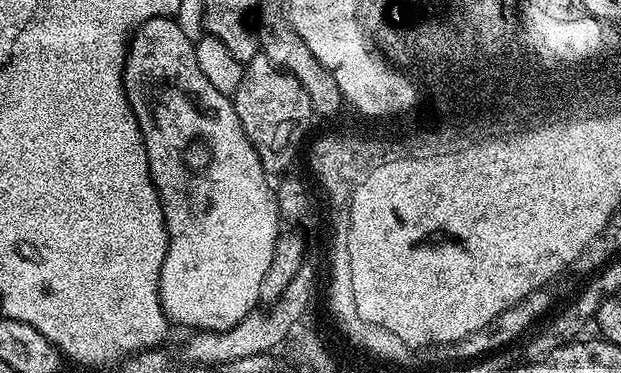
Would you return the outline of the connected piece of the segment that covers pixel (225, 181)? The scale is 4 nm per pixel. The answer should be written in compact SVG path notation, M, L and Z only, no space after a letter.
M155 16L133 31L124 54L124 93L128 95L128 104L136 115L140 133L146 146L148 165L152 175L152 185L156 188L156 195L160 197L160 206L164 209L164 224L168 227L168 249L166 258L162 262L160 271L160 304L164 307L164 314L173 325L185 324L189 330L206 330L212 332L225 332L235 324L242 322L251 312L257 311L260 304L259 290L266 270L270 269L270 262L275 254L276 240L282 235L282 219L279 207L276 204L276 194L269 184L269 173L265 172L258 154L254 150L242 126L238 122L236 105L227 95L220 93L212 86L195 60L193 37L190 38L180 29L179 19L161 18Z

